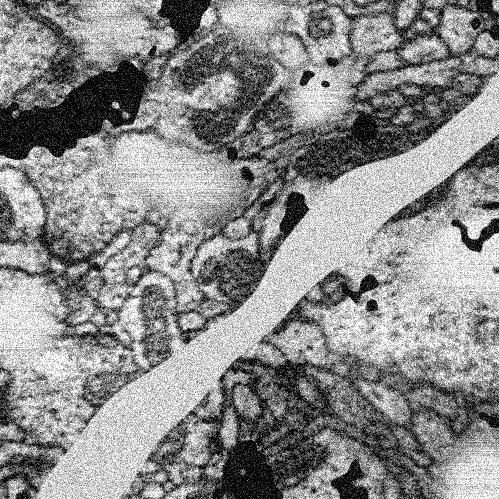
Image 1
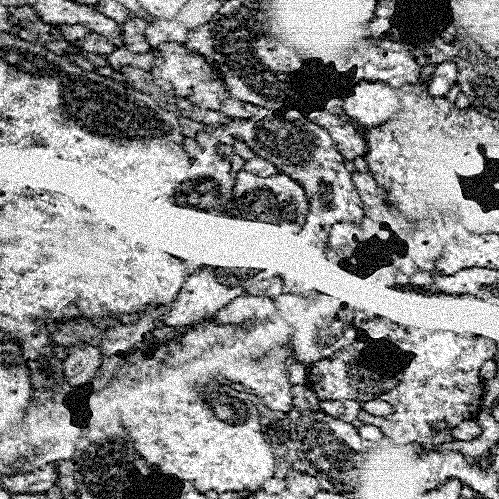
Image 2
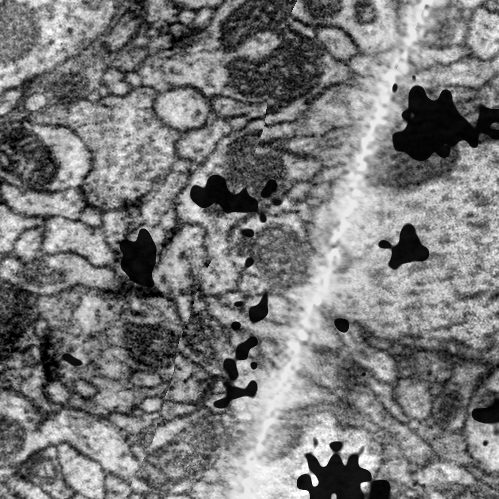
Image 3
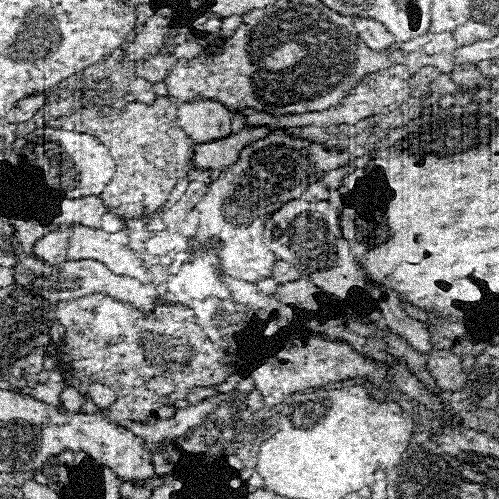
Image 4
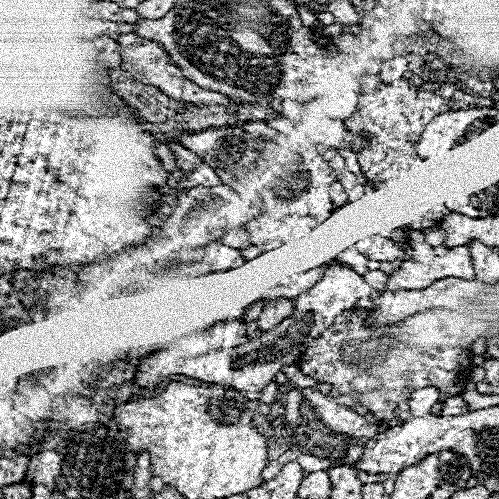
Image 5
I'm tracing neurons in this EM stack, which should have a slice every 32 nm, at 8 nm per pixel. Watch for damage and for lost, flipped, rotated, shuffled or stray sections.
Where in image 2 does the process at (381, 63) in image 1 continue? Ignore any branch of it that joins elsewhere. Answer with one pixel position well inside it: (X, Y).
(115, 10)

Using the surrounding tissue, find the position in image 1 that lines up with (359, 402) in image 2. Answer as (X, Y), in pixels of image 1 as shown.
(166, 464)

